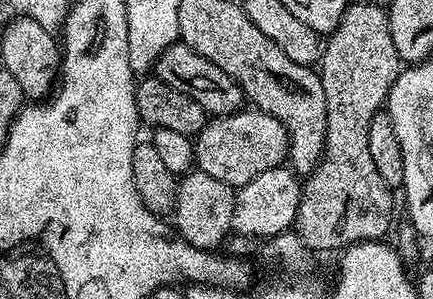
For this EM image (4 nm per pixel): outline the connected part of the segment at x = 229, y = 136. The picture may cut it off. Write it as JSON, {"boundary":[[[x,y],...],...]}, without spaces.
{"boundary":[[[242,108],[236,114],[210,117],[195,136],[193,156],[196,169],[223,180],[223,184],[240,188],[288,159],[289,133],[275,116],[256,108]]]}

